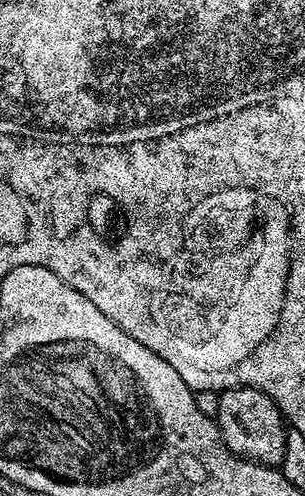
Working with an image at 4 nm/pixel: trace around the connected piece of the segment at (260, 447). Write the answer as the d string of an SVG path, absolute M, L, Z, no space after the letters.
M246 386L225 389L219 394L216 420L225 445L234 454L259 464L281 466L286 450L286 421L270 396Z

